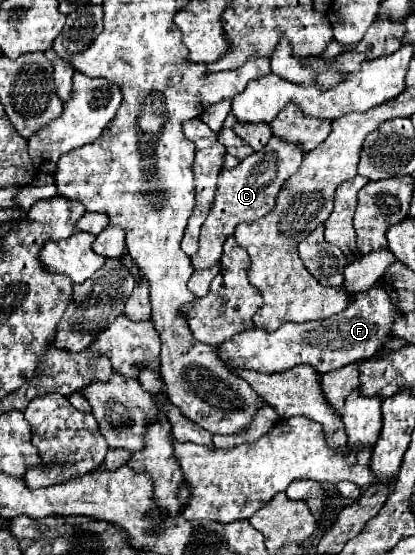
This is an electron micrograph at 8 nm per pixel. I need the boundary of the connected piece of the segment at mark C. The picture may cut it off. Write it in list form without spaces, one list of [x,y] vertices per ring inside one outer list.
[[[270,138],[270,142],[260,152],[254,152],[248,158],[244,158],[240,166],[232,170],[222,170],[222,174],[218,176],[212,210],[202,226],[200,250],[194,254],[194,268],[214,266],[222,256],[222,246],[226,238],[234,234],[240,222],[254,222],[274,208],[282,184],[300,168],[302,158],[304,152],[298,146],[282,142],[278,138]]]

